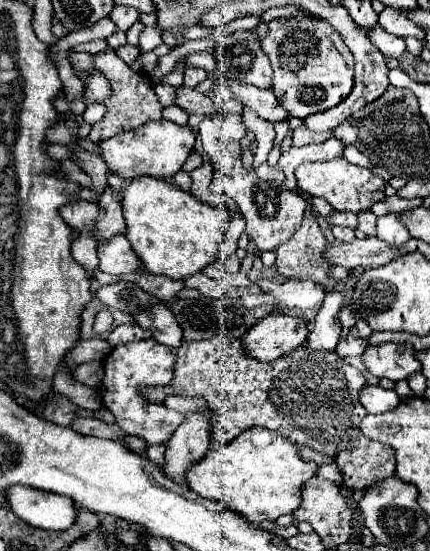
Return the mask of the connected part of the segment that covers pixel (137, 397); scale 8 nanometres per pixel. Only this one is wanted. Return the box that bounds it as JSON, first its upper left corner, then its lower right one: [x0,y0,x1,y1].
[101,338,183,446]

